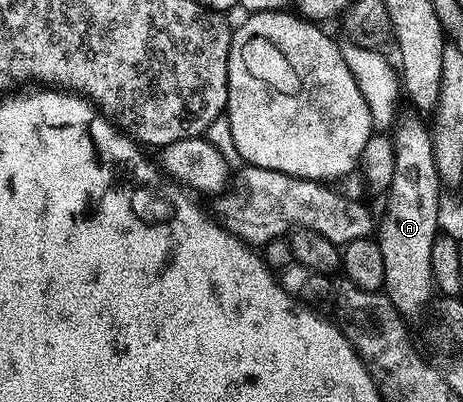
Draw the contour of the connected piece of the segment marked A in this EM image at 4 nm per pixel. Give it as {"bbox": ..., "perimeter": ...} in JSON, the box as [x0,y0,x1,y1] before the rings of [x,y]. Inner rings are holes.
{"bbox":[377,120,441,318],"perimeter":[[[407,120],[404,124],[396,123],[393,128],[393,143],[395,145],[395,161],[393,162],[393,182],[385,193],[387,209],[383,212],[383,220],[377,224],[377,243],[381,250],[381,258],[385,258],[385,278],[383,288],[391,299],[391,306],[404,318],[410,318],[414,312],[419,312],[427,304],[427,299],[433,293],[431,279],[431,263],[429,258],[433,254],[433,242],[440,235],[438,226],[438,210],[441,203],[441,185],[439,175],[435,170],[431,134],[426,123],[419,120]]]}

